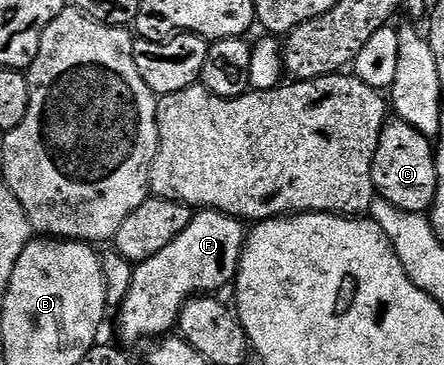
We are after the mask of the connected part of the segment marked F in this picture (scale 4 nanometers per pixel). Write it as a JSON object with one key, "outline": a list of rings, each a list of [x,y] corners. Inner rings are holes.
{"outline":[[[217,210],[193,213],[186,232],[178,240],[170,240],[158,256],[139,263],[133,269],[130,292],[122,300],[122,308],[115,315],[119,341],[144,342],[147,338],[159,340],[177,329],[180,313],[188,299],[220,292],[235,279],[244,251],[246,226],[239,218],[231,218]]]}

